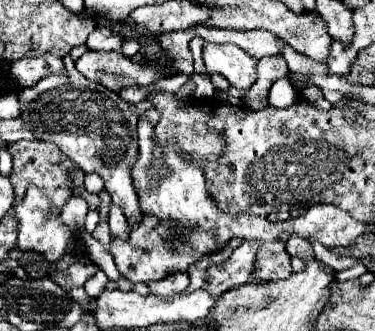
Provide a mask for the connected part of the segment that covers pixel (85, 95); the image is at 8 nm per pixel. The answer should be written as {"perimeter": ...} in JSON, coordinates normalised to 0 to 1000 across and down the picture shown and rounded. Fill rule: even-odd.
{"perimeter":[[[195,193],[173,199],[168,224],[125,230],[99,260],[67,266],[61,284],[51,284],[51,314],[61,369],[88,381],[104,423],[147,429],[227,526],[264,526],[280,544],[280,574],[301,610],[328,628],[355,683],[355,671],[376,659],[376,628],[355,544],[344,538],[344,514],[365,483],[365,350],[349,314],[312,278],[205,224]]]}

